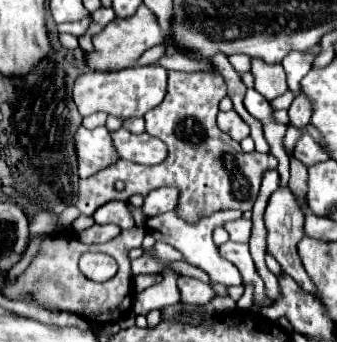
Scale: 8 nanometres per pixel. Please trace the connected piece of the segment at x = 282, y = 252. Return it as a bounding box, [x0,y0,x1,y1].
[265,189,315,293]

